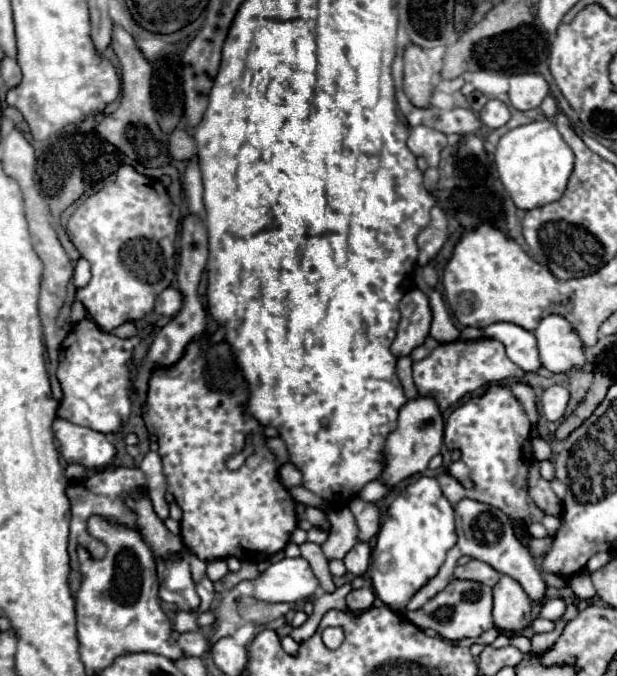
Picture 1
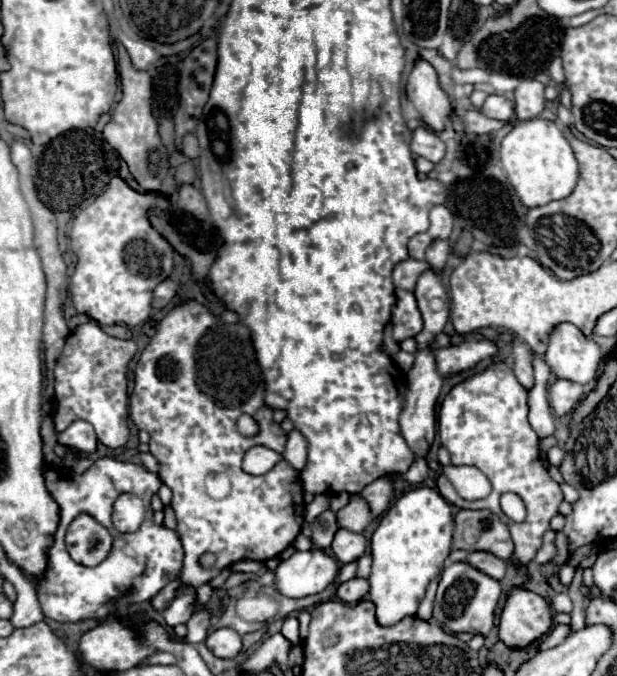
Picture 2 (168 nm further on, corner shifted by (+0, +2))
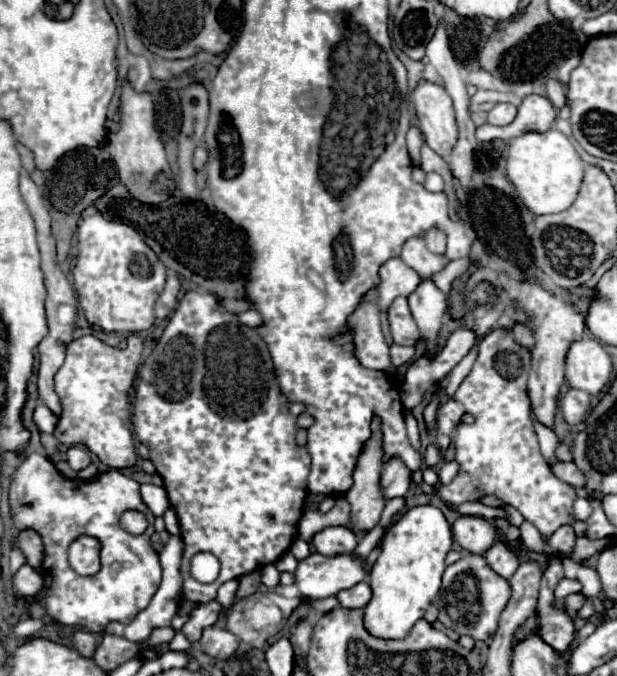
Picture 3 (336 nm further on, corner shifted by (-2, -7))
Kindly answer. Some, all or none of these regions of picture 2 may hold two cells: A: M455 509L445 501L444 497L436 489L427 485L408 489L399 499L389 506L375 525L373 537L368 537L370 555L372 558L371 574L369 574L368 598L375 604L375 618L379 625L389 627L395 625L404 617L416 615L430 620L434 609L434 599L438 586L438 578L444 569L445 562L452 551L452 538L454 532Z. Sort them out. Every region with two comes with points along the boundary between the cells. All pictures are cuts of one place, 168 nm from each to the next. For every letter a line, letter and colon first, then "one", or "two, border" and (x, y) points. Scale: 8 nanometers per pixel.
A: two, border (437, 580), (434, 579), (426, 587), (416, 614)

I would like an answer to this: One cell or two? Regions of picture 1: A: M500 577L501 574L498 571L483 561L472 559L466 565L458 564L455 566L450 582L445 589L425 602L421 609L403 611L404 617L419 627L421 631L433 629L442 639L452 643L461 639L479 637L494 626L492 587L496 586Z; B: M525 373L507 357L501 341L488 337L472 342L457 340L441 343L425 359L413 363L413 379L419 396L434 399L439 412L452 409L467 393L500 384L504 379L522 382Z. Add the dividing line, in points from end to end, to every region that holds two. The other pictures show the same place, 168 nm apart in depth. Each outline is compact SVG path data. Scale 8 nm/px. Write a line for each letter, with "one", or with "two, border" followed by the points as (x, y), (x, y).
A: two, border (450, 580), (478, 581), (491, 587)
B: one

